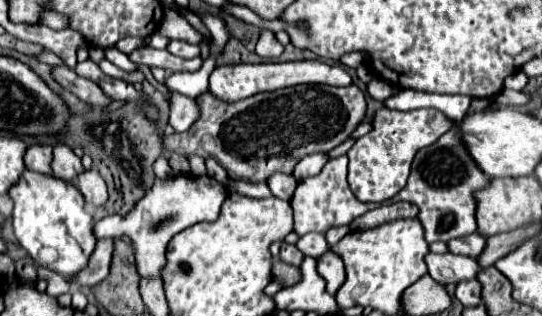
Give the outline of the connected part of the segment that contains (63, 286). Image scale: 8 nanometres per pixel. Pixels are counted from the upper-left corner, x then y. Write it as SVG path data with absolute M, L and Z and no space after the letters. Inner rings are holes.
M38 267L38 277L48 283L46 293L52 295L52 297L58 297L60 293L68 293L70 291L70 281L66 277L58 277L58 273L54 273L50 269Z

